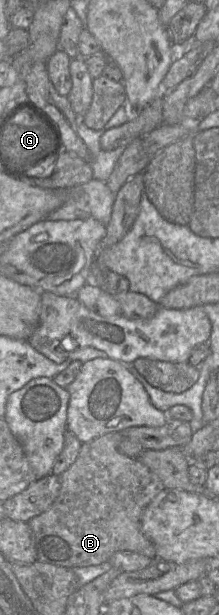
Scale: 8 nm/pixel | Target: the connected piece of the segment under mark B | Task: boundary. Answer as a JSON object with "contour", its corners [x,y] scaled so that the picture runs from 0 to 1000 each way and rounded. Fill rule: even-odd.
{"contour":[[[502,702],[429,712],[416,717],[374,720],[342,751],[306,764],[269,772],[279,793],[233,824],[123,849],[155,873],[169,912],[333,925],[489,914],[502,906],[539,896],[603,896],[694,909],[712,906],[703,886],[648,863],[644,841],[676,820],[699,813],[699,810],[708,810],[735,798],[753,795],[753,790],[726,776],[667,756],[658,756],[630,745],[598,745],[553,737],[543,732],[543,724],[562,712],[566,711],[557,702]]]}

